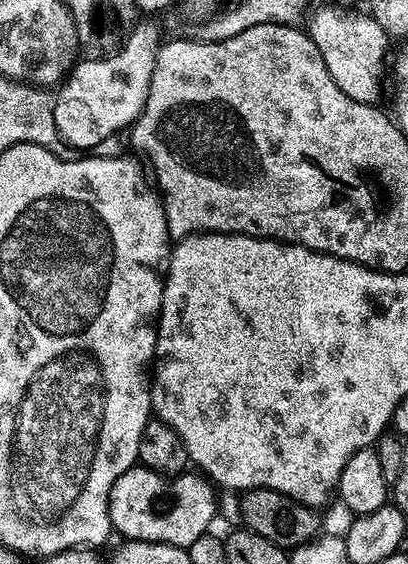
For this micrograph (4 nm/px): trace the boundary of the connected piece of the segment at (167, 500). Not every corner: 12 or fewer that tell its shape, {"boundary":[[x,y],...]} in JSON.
{"boundary":[[142,464],[109,496],[127,540],[189,547],[216,521],[202,473]]}

